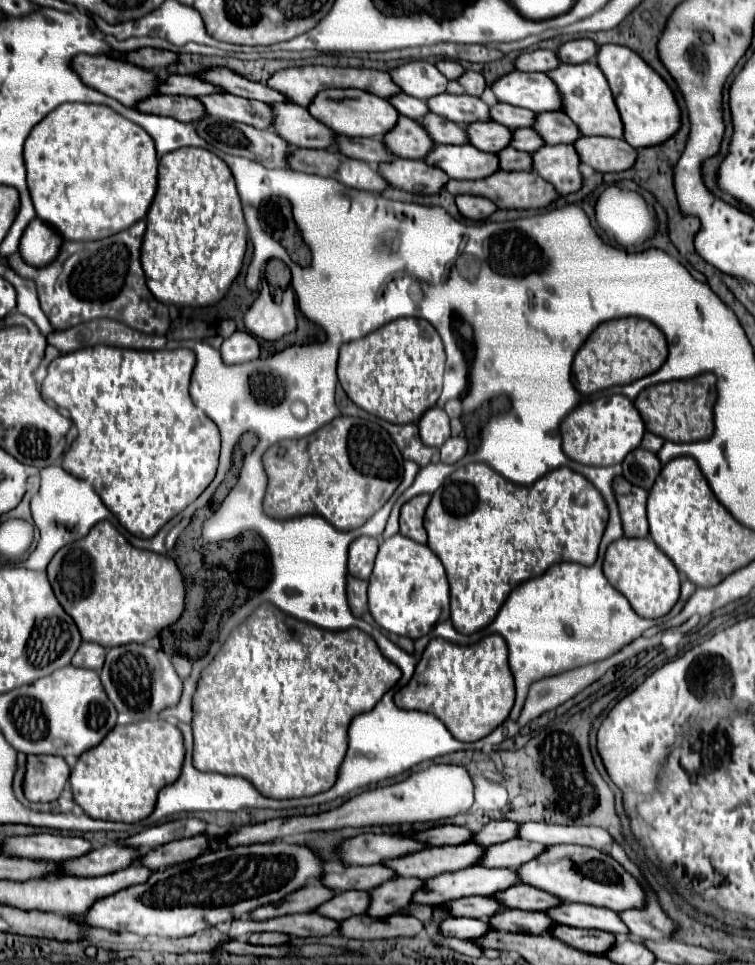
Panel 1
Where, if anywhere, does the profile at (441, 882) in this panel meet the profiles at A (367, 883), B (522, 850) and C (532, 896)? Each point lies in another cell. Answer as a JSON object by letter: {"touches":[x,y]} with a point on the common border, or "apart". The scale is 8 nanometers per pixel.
{"A":"apart","B":{"touches":[497,867]},"C":{"touches":[505,888]}}

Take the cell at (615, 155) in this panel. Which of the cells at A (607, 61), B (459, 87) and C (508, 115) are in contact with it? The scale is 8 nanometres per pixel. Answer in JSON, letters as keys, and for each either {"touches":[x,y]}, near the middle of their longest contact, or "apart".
{"A":{"touches":[629,144]},"B":"apart","C":"apart"}

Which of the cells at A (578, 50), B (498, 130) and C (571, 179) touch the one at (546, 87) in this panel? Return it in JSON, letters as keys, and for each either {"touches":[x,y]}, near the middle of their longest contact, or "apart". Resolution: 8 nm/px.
{"A":"apart","B":"apart","C":"apart"}

